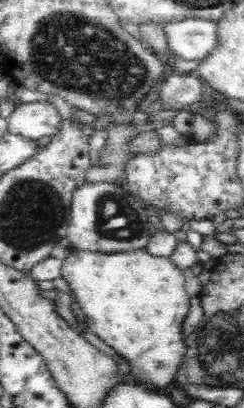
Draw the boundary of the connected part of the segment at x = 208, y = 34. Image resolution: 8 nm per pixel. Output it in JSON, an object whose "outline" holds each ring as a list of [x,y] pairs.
{"outline":[[[186,18],[162,27],[170,49],[183,60],[195,60],[199,64],[218,43],[215,21]]]}

